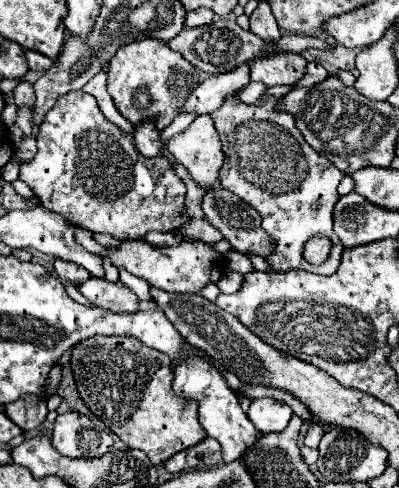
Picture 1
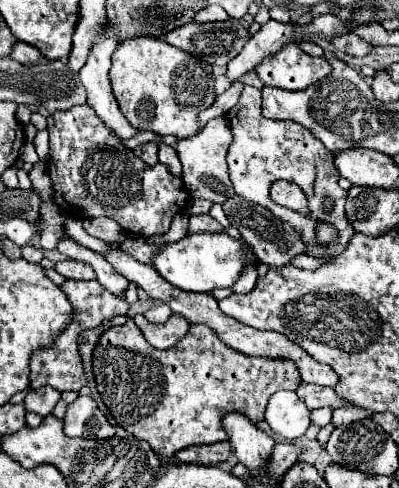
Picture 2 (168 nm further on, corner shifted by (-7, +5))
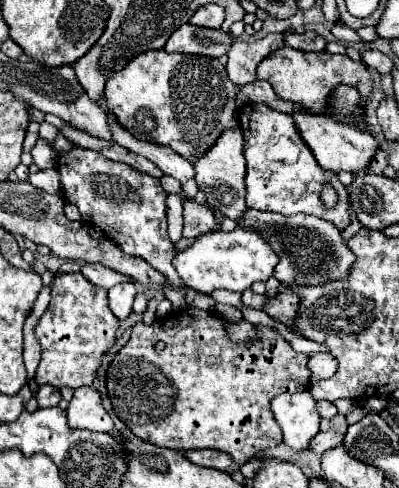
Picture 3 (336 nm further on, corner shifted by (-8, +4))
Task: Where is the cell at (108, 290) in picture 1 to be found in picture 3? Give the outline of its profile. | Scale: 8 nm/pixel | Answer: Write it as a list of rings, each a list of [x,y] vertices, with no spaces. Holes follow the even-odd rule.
[[[80,272],[56,274],[52,280],[52,298],[36,324],[36,338],[42,346],[36,382],[54,388],[90,386],[100,368],[102,356],[114,346],[118,318],[108,308],[108,294],[90,284]]]

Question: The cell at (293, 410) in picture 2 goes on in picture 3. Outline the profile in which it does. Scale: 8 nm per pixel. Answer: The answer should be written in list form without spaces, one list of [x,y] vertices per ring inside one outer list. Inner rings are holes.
[[[280,394],[272,400],[272,412],[284,432],[284,444],[296,452],[304,452],[320,430],[320,414],[312,394]]]

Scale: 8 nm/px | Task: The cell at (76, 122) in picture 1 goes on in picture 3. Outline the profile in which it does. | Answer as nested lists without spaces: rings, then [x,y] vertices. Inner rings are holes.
[[[80,146],[60,154],[56,168],[60,172],[64,198],[66,202],[78,206],[82,220],[100,228],[112,242],[116,242],[116,246],[120,246],[124,254],[138,256],[154,266],[160,274],[164,274],[164,296],[172,302],[174,308],[184,308],[186,284],[180,280],[172,266],[174,246],[166,232],[166,192],[160,186],[160,180],[136,172],[128,164],[108,160],[100,152]]]

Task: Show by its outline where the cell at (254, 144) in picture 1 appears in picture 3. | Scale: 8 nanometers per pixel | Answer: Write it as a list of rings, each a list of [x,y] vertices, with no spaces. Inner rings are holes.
[[[246,104],[238,110],[240,128],[244,132],[244,156],[248,162],[246,174],[246,202],[250,208],[290,214],[312,214],[336,224],[338,230],[344,230],[350,224],[348,214],[348,192],[334,172],[320,168],[310,148],[300,138],[292,118],[284,112],[266,108],[266,104]],[[334,178],[334,190],[338,202],[334,208],[328,208],[320,200],[322,186]]]

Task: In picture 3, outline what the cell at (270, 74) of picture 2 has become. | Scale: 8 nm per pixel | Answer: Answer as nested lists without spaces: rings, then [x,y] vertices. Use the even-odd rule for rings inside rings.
[[[284,46],[280,50],[276,50],[274,54],[270,54],[268,58],[264,58],[258,68],[256,68],[256,76],[260,80],[266,80],[268,84],[272,84],[274,92],[288,102],[296,102],[300,106],[304,106],[306,110],[312,112],[326,112],[334,108],[330,106],[330,94],[332,88],[346,84],[346,86],[354,86],[360,90],[360,108],[366,108],[370,94],[372,94],[372,86],[374,86],[374,78],[370,76],[366,64],[356,62],[352,58],[348,58],[346,54],[330,54],[326,50],[322,52],[302,52],[302,50],[294,50],[290,46]]]

